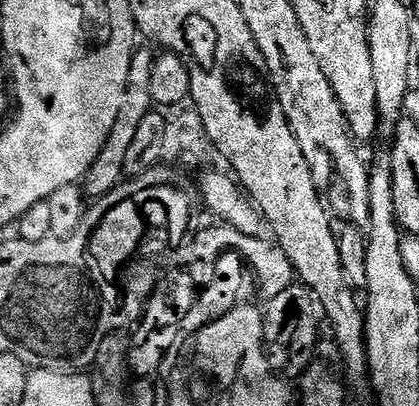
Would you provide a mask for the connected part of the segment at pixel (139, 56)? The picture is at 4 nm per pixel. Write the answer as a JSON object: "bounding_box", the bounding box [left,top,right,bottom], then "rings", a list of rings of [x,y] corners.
{"bounding_box":[85,48,157,199],"rings":[[[139,48],[131,56],[127,93],[123,95],[123,109],[119,111],[117,120],[113,124],[113,130],[109,132],[109,136],[105,140],[105,148],[101,148],[101,152],[85,177],[85,184],[87,184],[85,190],[92,199],[102,198],[104,194],[109,193],[115,186],[124,181],[123,169],[125,168],[125,156],[129,153],[129,144],[133,144],[133,135],[137,132],[141,120],[145,120],[145,116],[152,113],[151,77],[153,76],[157,54],[154,49],[151,50]]]}

